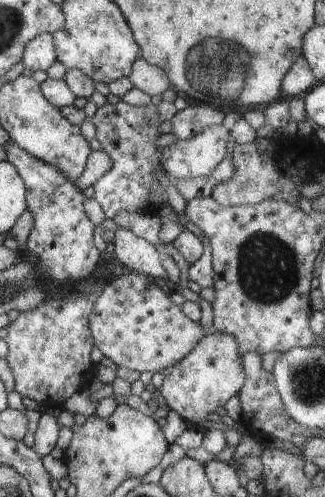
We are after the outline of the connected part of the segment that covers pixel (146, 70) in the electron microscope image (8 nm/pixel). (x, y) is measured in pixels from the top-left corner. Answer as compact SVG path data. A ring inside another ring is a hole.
M142 56L135 61L128 78L134 88L150 96L164 93L172 84L164 69L148 63Z

